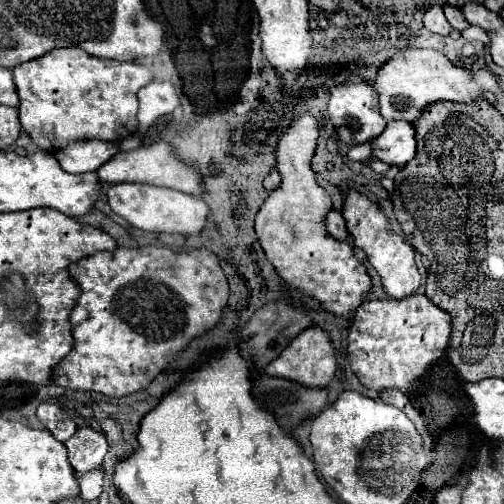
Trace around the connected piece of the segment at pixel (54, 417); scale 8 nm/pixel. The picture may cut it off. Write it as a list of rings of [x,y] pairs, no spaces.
[[[42,403],[36,411],[38,421],[58,439],[58,441],[68,441],[74,431],[76,431],[76,423],[74,419],[68,415],[68,411],[56,403]]]

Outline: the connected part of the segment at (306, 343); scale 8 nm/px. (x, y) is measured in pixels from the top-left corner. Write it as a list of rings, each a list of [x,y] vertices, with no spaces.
[[[308,327],[306,331],[302,331],[282,353],[278,359],[274,359],[264,373],[270,377],[282,377],[294,383],[300,383],[304,387],[312,387],[312,389],[324,389],[330,379],[334,377],[336,371],[336,359],[334,359],[334,349],[332,343],[328,339],[328,335],[320,329]]]

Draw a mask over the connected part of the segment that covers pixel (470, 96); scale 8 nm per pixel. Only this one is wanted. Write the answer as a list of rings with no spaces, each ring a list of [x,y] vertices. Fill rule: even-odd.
[[[406,49],[384,61],[378,67],[374,89],[378,91],[380,99],[380,113],[386,121],[404,119],[414,123],[428,105],[438,101],[452,101],[452,103],[472,103],[484,93],[498,95],[502,89],[498,87],[494,75],[488,69],[464,69],[454,65],[444,53],[434,49]]]

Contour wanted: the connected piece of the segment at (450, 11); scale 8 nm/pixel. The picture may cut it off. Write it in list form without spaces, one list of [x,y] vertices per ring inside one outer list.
[[[446,5],[444,7],[444,13],[446,13],[446,19],[450,21],[450,25],[456,29],[456,31],[462,31],[466,27],[470,27],[470,23],[466,21],[464,13],[460,7],[452,7],[452,5]]]

